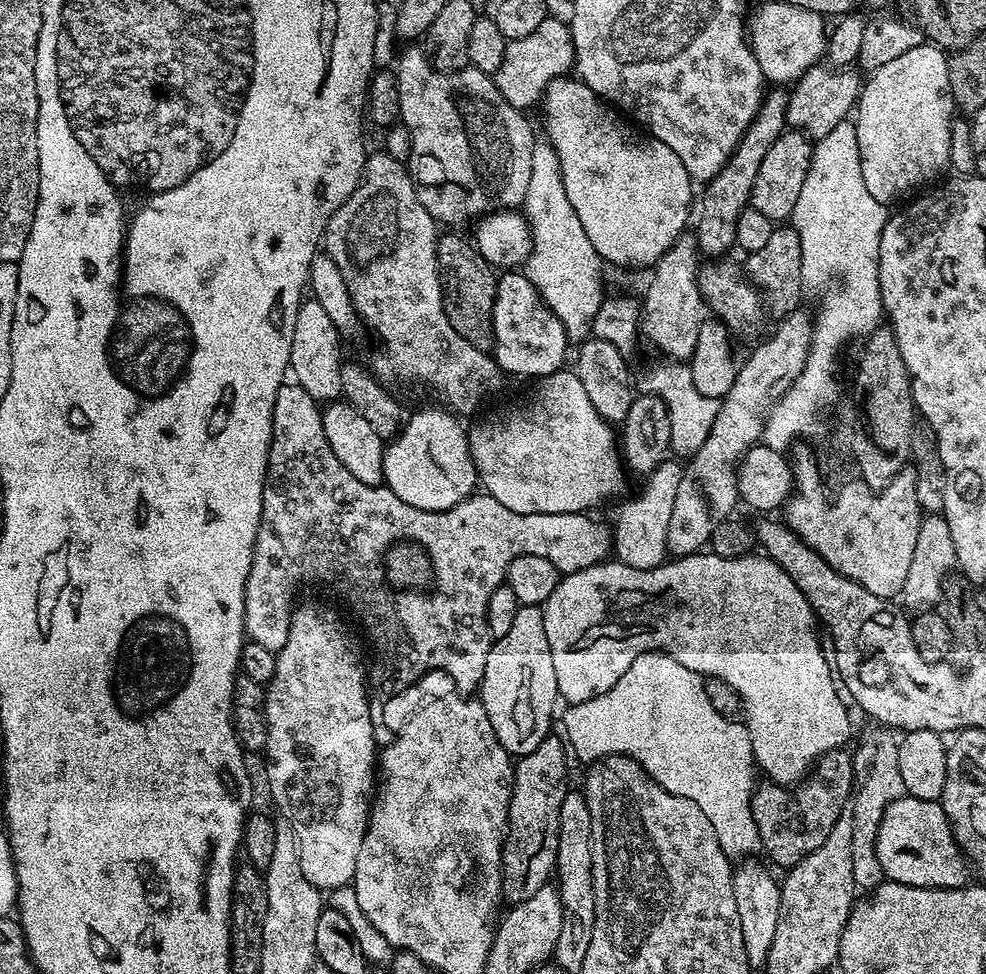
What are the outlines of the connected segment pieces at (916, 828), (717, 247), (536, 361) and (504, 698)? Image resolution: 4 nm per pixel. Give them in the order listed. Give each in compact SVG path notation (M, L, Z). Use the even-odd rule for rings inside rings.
M905 794L892 802L878 826L876 853L885 877L899 884L915 888L962 888L970 880L970 865L956 845L939 800L923 800Z
M776 86L765 91L764 101L760 103L760 109L754 122L750 122L746 134L740 136L738 146L730 154L726 166L722 166L722 170L718 170L716 177L703 185L704 193L701 196L699 193L698 211L694 216L694 228L696 224L694 235L701 257L724 258L731 253L728 251L736 248L738 218L742 210L749 207L754 190L754 178L758 175L766 153L770 151L770 146L774 146L774 142L778 142L778 138L786 130L784 115L787 105L788 92L783 87Z
M504 270L496 281L496 297L492 314L494 344L490 352L501 372L516 376L539 378L561 371L565 367L570 341L558 314L546 306L535 286L520 270Z
M525 604L514 614L510 631L493 643L486 658L486 670L478 689L478 698L486 706L486 718L494 726L498 742L513 757L530 754L538 742L550 735L552 707L558 703L554 661L543 626L543 607Z

